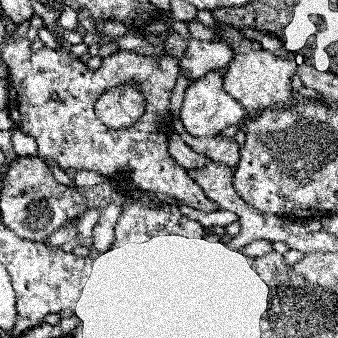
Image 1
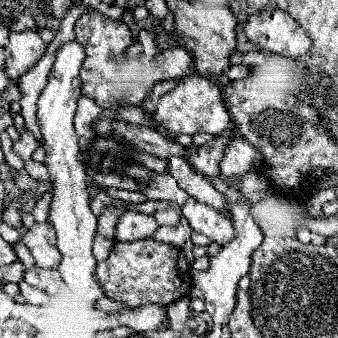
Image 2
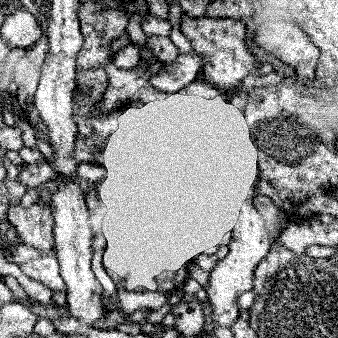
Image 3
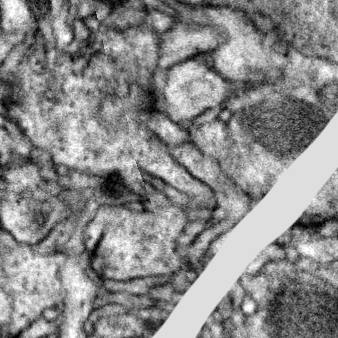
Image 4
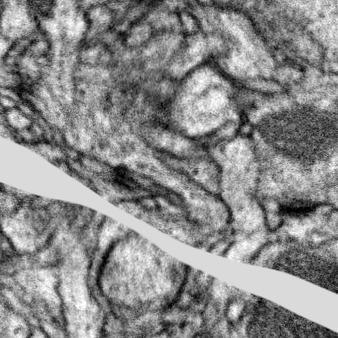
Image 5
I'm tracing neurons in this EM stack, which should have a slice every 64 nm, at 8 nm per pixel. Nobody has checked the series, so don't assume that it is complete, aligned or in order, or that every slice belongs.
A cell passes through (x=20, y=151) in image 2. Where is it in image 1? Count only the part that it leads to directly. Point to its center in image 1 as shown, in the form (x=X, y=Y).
(x=2, y=139)

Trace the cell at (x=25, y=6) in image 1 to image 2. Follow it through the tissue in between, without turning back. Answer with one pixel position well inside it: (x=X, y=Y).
(x=25, y=49)

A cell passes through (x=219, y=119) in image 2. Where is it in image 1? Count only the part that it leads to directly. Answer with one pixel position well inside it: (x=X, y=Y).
(x=208, y=108)

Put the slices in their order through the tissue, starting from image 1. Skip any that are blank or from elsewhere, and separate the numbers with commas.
1, 4, 5, 3, 2

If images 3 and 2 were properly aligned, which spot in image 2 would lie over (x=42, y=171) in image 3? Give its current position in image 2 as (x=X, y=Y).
(x=46, y=182)

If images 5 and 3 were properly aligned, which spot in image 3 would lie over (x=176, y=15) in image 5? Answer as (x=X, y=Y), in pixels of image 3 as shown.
(x=167, y=37)

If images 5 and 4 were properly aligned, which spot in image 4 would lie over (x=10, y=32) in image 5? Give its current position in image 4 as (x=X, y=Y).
(x=11, y=34)

